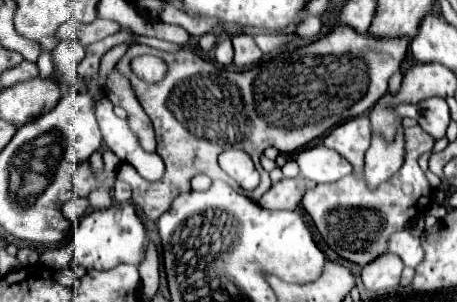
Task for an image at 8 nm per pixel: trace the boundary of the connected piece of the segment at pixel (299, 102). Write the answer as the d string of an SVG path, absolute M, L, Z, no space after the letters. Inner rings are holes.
M334 27L326 37L318 39L306 47L268 57L268 63L258 63L254 69L228 71L228 69L216 67L214 63L200 59L190 49L182 49L178 53L166 53L166 51L152 49L148 45L134 43L128 47L124 57L116 63L116 69L130 81L130 87L136 93L138 103L142 105L142 109L154 123L156 143L158 143L156 151L166 165L166 173L160 181L150 183L150 181L142 179L136 173L136 169L126 169L126 163L122 163L118 169L118 179L132 185L132 201L146 213L148 219L156 221L162 213L168 211L174 197L190 191L190 179L194 175L204 173L204 175L216 179L216 167L218 167L216 159L218 159L218 153L224 151L222 139L234 137L234 139L240 139L240 149L246 151L254 159L254 165L260 171L260 177L262 177L260 187L250 191L250 199L258 201L272 185L268 173L260 165L262 151L266 147L276 147L278 151L298 151L304 145L308 145L312 139L324 135L334 125L366 113L380 97L386 95L388 79L400 67L400 63L406 55L406 49L408 49L406 37L374 39L366 33L356 33L348 27ZM144 53L156 55L166 61L168 73L166 73L164 81L160 81L156 85L148 85L132 73L130 61Z

